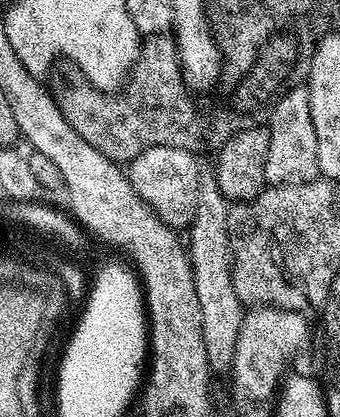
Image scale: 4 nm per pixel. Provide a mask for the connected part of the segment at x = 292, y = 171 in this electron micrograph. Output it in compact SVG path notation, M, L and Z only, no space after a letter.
M306 84L295 85L273 107L269 122L269 155L265 163L267 185L299 185L320 176L317 163L317 131L309 111L309 91Z

